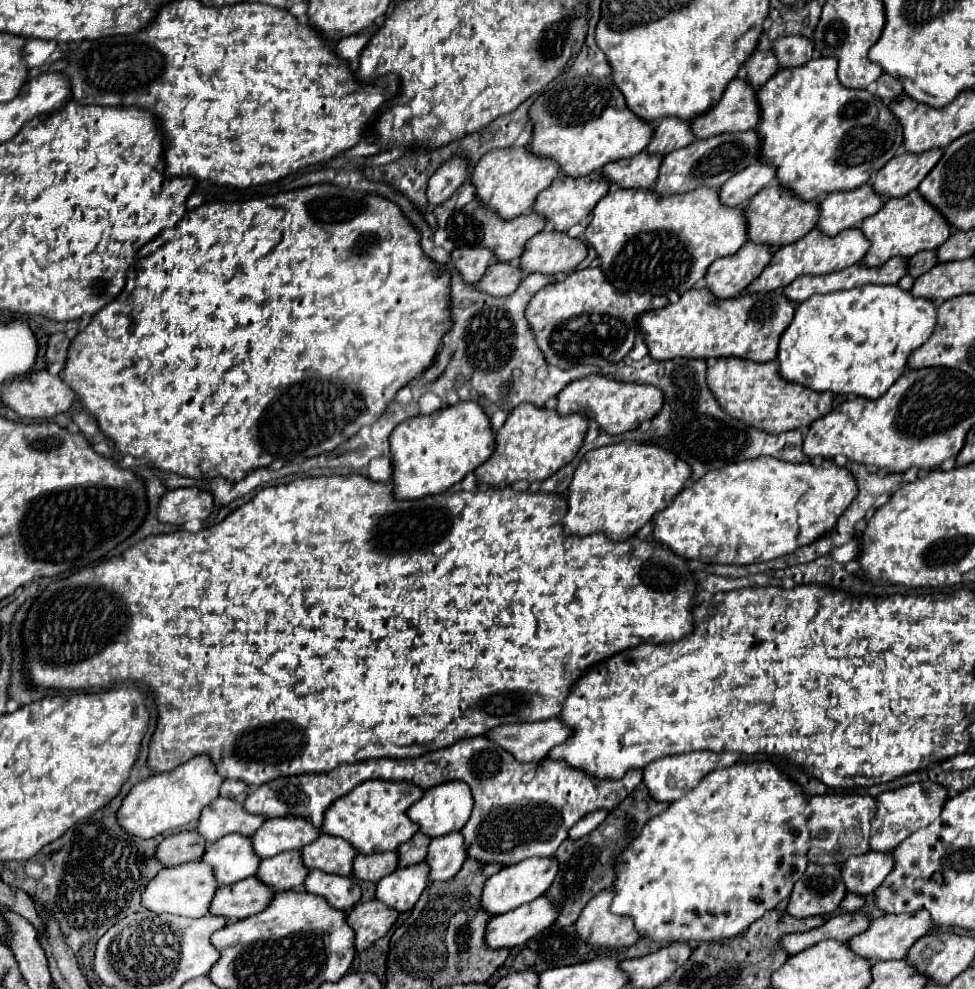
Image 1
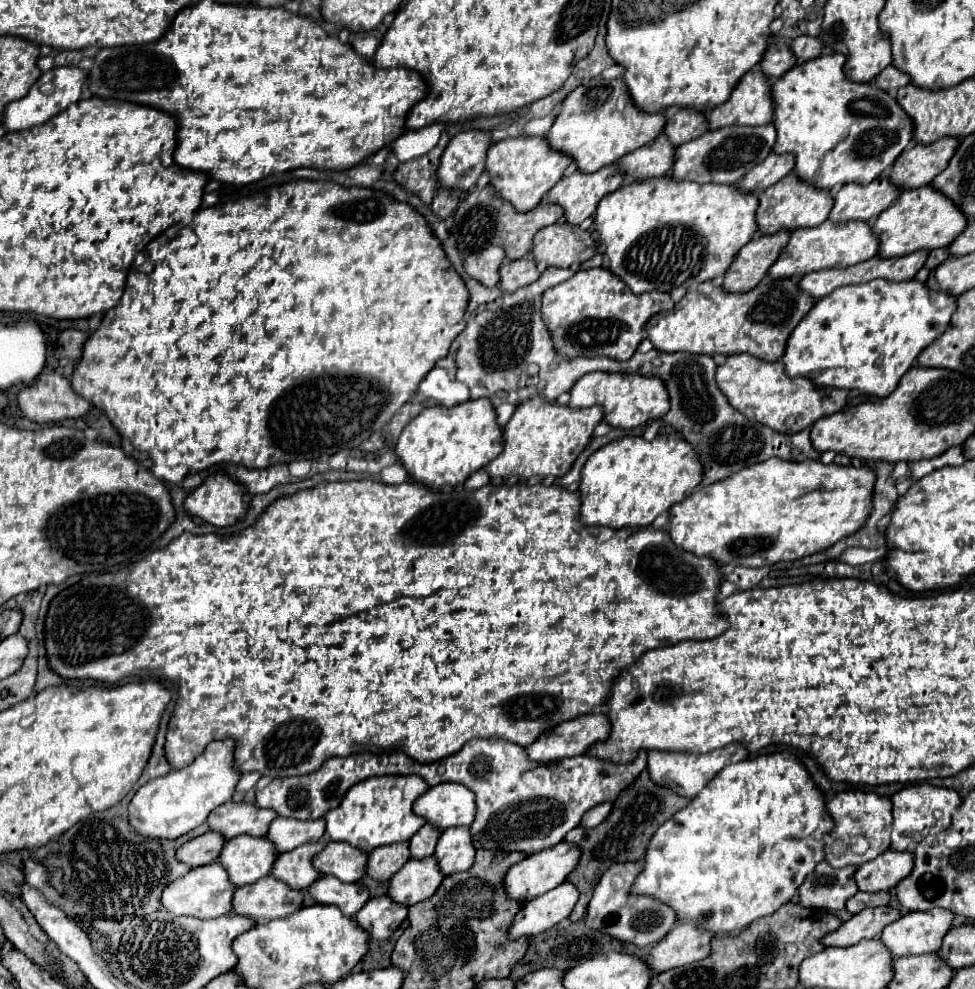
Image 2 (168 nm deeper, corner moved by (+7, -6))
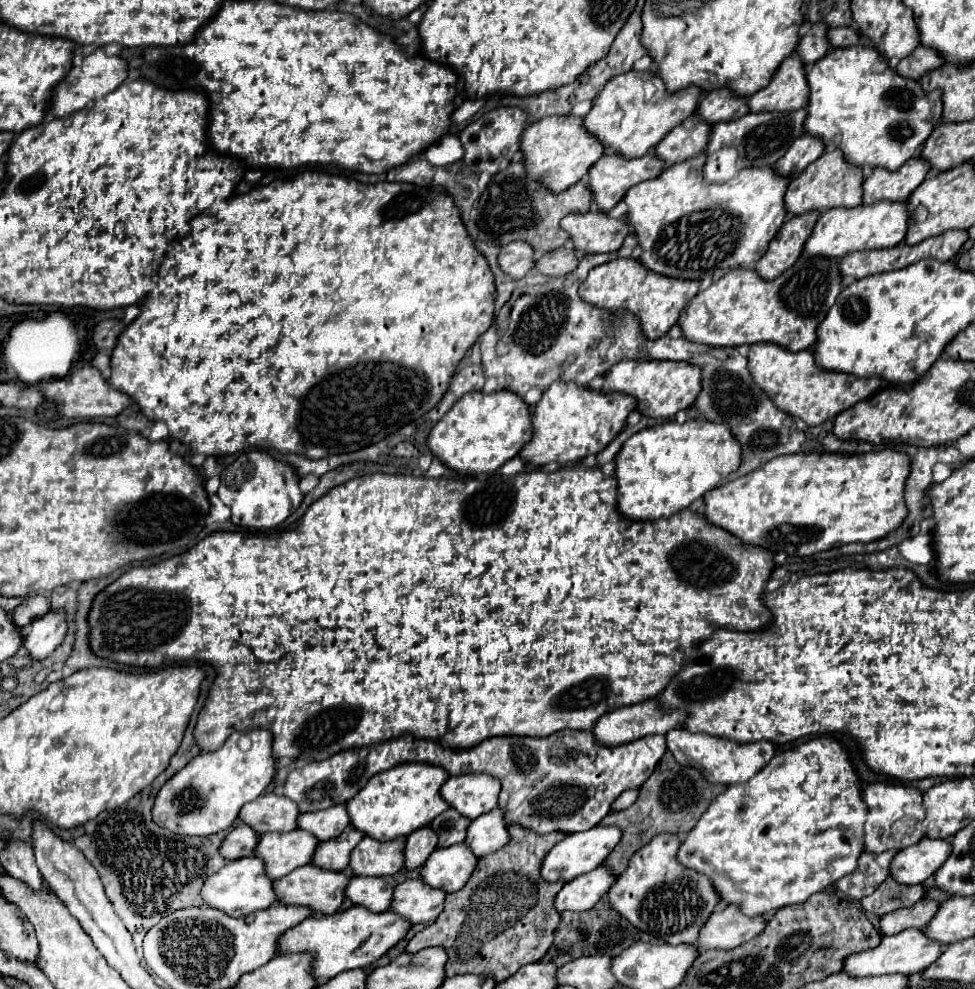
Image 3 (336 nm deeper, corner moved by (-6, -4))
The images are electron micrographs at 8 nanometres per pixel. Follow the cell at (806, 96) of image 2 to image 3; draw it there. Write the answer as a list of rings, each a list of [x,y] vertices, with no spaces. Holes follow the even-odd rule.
[[[857,44],[857,46],[849,46],[849,48],[833,48],[831,52],[827,52],[819,62],[815,62],[811,66],[811,70],[807,72],[807,82],[809,82],[809,88],[811,88],[811,96],[809,96],[809,106],[807,106],[807,120],[805,120],[805,132],[807,134],[813,134],[813,136],[819,136],[823,138],[823,142],[829,146],[829,148],[841,148],[845,158],[851,162],[851,164],[857,164],[857,166],[883,166],[887,170],[897,170],[899,166],[903,166],[913,154],[917,154],[919,146],[923,146],[923,142],[929,138],[929,134],[933,132],[933,128],[937,126],[939,118],[941,118],[941,92],[939,90],[933,90],[931,94],[925,92],[921,88],[921,84],[917,80],[909,80],[909,78],[903,78],[895,72],[891,72],[891,66],[887,64],[887,60],[883,60],[883,56],[871,48],[871,46],[863,46],[863,44]]]

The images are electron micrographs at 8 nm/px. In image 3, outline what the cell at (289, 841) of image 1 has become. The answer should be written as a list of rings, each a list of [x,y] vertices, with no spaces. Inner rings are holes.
[[[339,804],[339,806],[331,806],[327,810],[319,810],[319,812],[305,812],[299,814],[297,820],[299,828],[315,834],[315,838],[323,840],[331,840],[337,838],[349,824],[349,814],[347,814],[347,806]]]

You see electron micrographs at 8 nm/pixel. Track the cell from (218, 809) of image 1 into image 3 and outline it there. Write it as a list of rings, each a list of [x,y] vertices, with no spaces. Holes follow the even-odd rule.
[[[267,792],[253,802],[245,804],[239,820],[249,824],[257,834],[263,832],[291,832],[297,828],[299,808],[295,802],[279,796],[275,792]]]

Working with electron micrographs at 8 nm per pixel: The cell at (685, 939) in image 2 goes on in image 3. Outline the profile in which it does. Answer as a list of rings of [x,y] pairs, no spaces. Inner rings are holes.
[[[727,904],[723,910],[711,914],[707,924],[703,926],[697,948],[711,950],[711,948],[735,948],[759,936],[765,930],[767,920],[763,916],[745,916],[739,906]]]

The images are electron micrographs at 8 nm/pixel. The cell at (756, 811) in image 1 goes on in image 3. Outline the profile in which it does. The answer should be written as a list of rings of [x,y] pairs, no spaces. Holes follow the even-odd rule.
[[[817,736],[797,748],[785,750],[775,754],[775,758],[751,780],[747,782],[739,782],[739,784],[731,784],[721,796],[715,798],[715,802],[711,802],[711,806],[707,808],[707,812],[703,814],[703,818],[699,820],[699,824],[695,826],[695,830],[689,832],[689,836],[685,838],[685,842],[679,848],[679,862],[685,866],[695,868],[701,874],[707,874],[715,886],[715,890],[721,894],[721,900],[725,904],[739,904],[743,914],[747,916],[757,916],[757,914],[767,914],[771,910],[779,910],[785,906],[793,906],[799,902],[805,902],[811,894],[825,890],[827,886],[835,884],[839,878],[851,874],[857,868],[857,860],[863,852],[863,836],[865,836],[865,822],[867,822],[867,804],[861,798],[861,778],[851,762],[851,754],[845,750],[845,746],[831,736]]]

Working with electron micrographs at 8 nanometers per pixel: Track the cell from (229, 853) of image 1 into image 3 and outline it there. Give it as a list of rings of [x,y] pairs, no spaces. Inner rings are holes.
[[[307,830],[293,832],[273,832],[261,834],[255,848],[255,856],[265,862],[267,876],[279,880],[313,860],[313,854],[319,846],[319,840]]]

